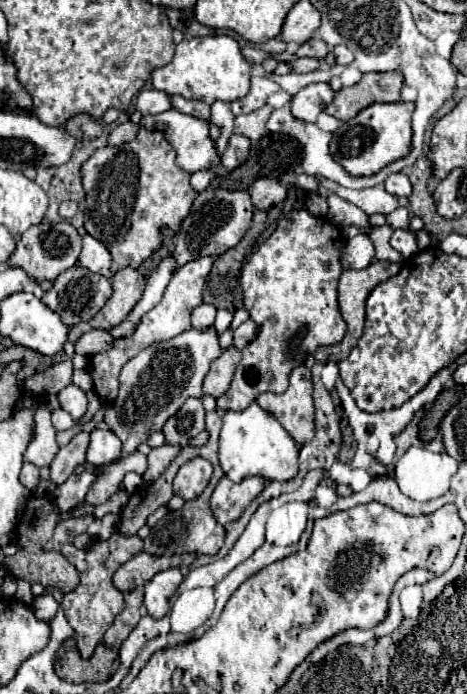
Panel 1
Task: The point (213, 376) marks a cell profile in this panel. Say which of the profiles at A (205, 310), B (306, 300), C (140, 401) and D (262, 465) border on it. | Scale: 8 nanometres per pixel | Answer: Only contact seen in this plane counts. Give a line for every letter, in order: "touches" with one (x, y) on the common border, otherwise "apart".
A: apart
B: touches (231, 377)
C: touches (208, 370)
D: apart

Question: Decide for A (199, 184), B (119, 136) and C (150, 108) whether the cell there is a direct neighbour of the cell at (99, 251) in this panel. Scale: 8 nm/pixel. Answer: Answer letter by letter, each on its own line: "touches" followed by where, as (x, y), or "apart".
A: apart
B: apart
C: apart

